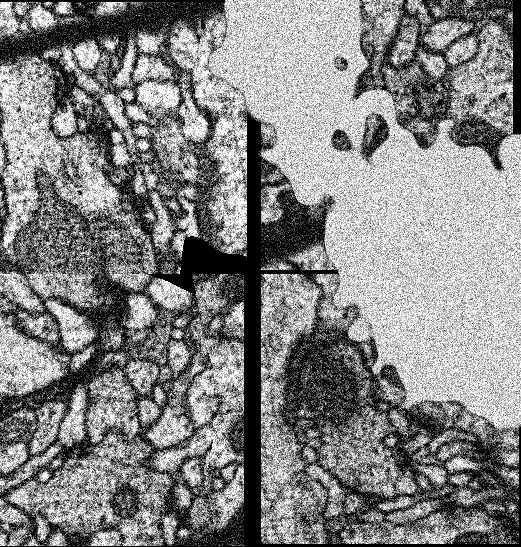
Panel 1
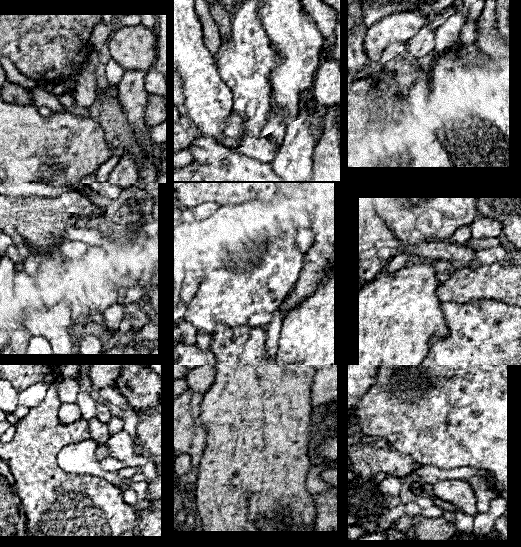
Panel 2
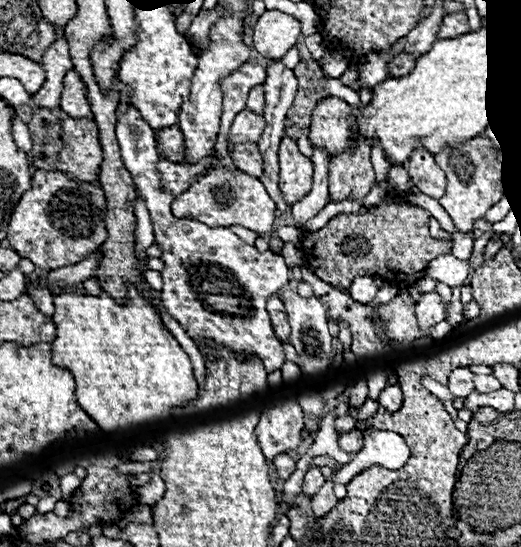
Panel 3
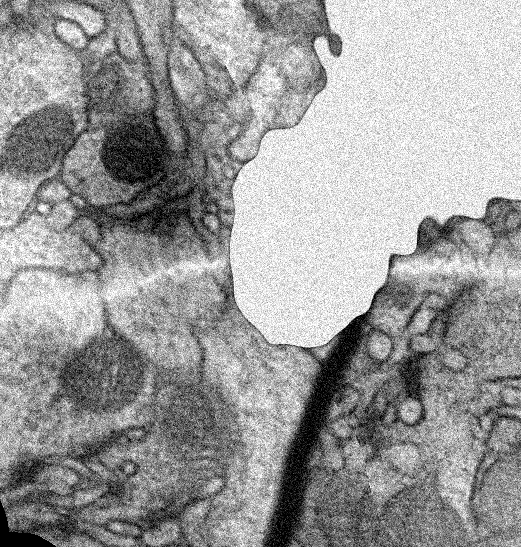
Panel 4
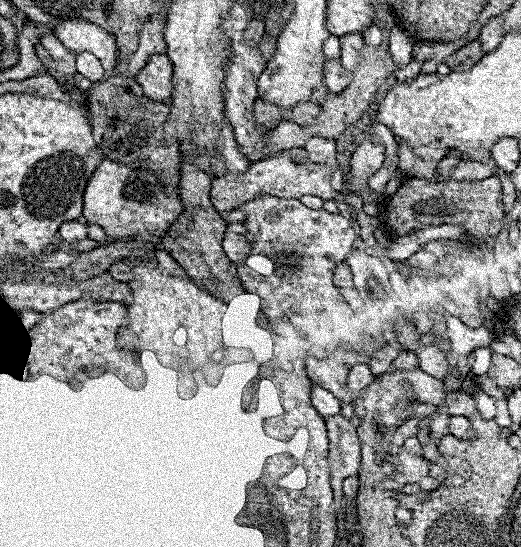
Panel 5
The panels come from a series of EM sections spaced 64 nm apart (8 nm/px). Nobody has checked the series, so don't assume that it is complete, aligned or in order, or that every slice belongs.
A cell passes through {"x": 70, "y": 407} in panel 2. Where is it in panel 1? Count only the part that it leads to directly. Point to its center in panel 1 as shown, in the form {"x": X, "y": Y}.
{"x": 65, "y": 120}

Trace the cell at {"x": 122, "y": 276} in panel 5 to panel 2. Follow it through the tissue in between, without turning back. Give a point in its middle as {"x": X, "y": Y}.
{"x": 443, "y": 270}

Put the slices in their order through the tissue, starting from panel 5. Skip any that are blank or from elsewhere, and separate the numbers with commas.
5, 2, 3, 4, 1

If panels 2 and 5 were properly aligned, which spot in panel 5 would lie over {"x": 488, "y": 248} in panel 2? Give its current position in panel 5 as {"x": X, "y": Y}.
{"x": 73, "y": 250}

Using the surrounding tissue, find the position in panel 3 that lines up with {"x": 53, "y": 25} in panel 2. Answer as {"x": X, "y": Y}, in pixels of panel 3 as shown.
{"x": 352, "y": 4}

